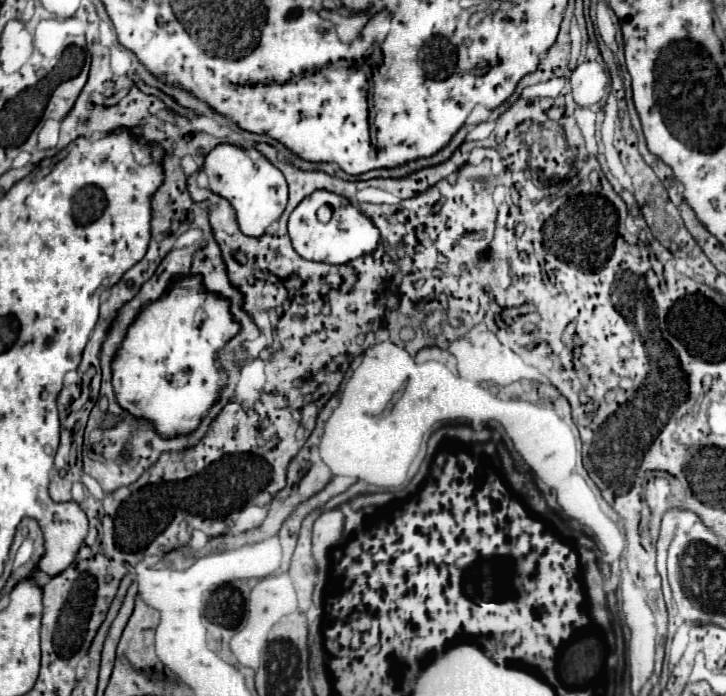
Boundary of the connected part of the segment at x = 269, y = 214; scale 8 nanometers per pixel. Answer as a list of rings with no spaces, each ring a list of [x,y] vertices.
[[[218,144],[214,150],[208,152],[202,170],[208,176],[209,189],[228,200],[234,208],[238,226],[246,236],[264,236],[266,228],[282,216],[288,202],[288,186],[282,172],[272,166],[268,158],[260,156],[258,160],[252,160],[248,158],[244,148],[232,144]]]

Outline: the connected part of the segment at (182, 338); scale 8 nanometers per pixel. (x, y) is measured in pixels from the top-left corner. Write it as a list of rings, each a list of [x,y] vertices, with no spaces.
[[[200,276],[176,280],[170,294],[150,304],[150,308],[138,316],[138,324],[132,324],[126,334],[122,350],[112,364],[112,384],[118,404],[138,418],[148,418],[158,434],[174,436],[174,432],[192,432],[200,424],[200,418],[218,400],[220,372],[216,366],[216,352],[238,332],[240,326],[230,318],[228,302],[206,292]]]

